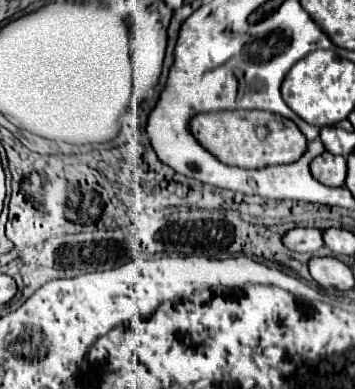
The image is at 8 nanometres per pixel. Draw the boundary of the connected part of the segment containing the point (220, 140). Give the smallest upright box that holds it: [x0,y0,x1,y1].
[190,111,306,169]

